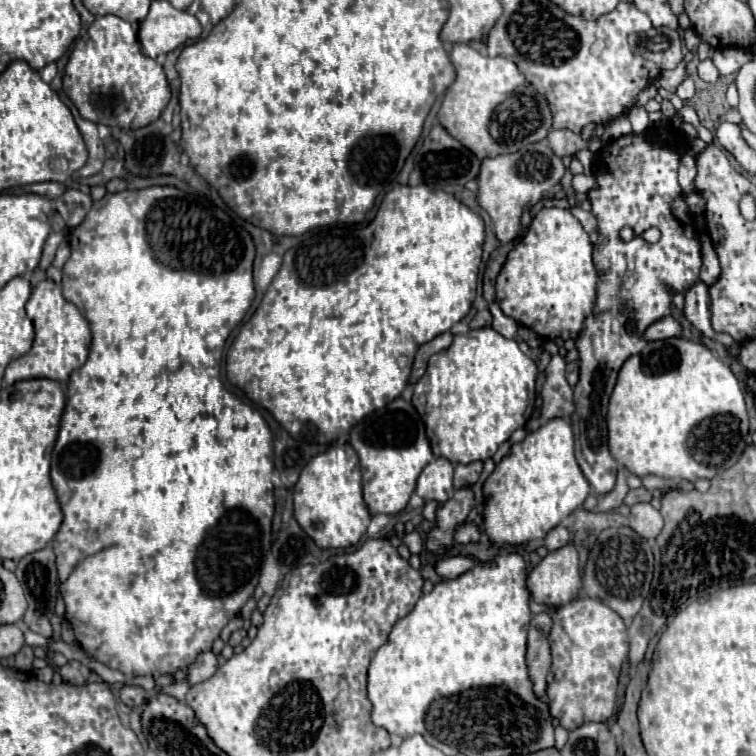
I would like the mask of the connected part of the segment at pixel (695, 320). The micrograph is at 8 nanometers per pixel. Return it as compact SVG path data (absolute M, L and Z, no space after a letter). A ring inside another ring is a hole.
M694 282L684 292L684 316L692 322L704 336L715 339L726 347L733 347L736 341L728 334L716 333L710 326L710 294L704 282Z

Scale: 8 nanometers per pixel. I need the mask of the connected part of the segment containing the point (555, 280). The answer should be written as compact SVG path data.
M542 208L530 224L530 230L518 246L508 254L498 278L496 278L496 302L502 312L514 318L518 324L534 330L542 338L578 338L586 316L596 304L596 268L592 260L594 244L582 224L564 208Z

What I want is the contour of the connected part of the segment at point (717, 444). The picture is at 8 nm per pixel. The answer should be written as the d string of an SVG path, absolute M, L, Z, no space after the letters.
M686 338L648 342L640 354L630 356L622 364L610 396L606 422L612 456L640 478L648 474L684 478L690 482L714 478L718 472L730 468L748 444L748 412L736 376L710 352L710 348Z

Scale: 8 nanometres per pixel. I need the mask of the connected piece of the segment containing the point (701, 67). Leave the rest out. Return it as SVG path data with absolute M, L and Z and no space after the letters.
M702 60L698 64L698 76L704 80L704 82L716 82L718 80L718 70L716 66L712 64L712 60Z

